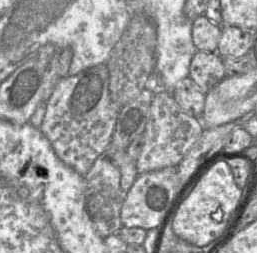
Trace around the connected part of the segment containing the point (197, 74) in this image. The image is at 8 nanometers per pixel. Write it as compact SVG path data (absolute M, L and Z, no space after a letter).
M196 51L189 66L189 77L201 92L207 94L226 77L222 57L217 52Z

